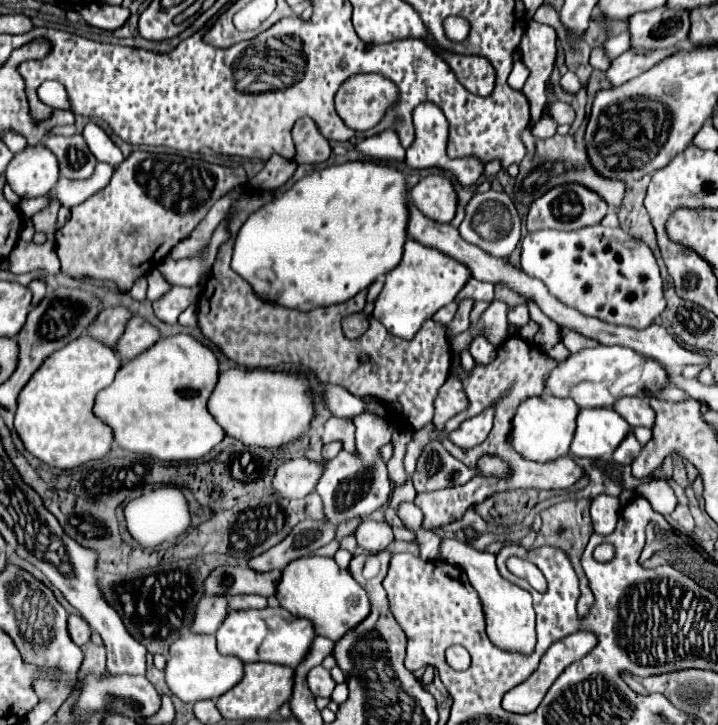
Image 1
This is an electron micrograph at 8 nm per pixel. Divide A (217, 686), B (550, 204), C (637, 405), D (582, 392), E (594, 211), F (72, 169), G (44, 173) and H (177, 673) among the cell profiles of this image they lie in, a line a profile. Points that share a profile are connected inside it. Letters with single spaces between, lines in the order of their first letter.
A H
B E
C
D
F
G

